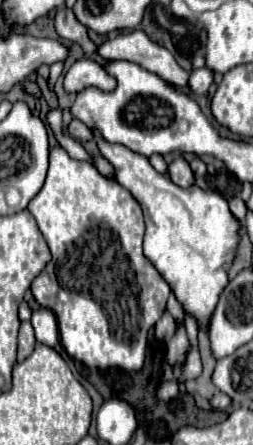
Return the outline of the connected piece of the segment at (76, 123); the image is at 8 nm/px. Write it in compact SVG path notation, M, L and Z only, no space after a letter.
M73 119L69 123L69 135L75 137L75 139L79 139L79 141L91 141L93 139L91 129L83 121L79 121L79 119Z

